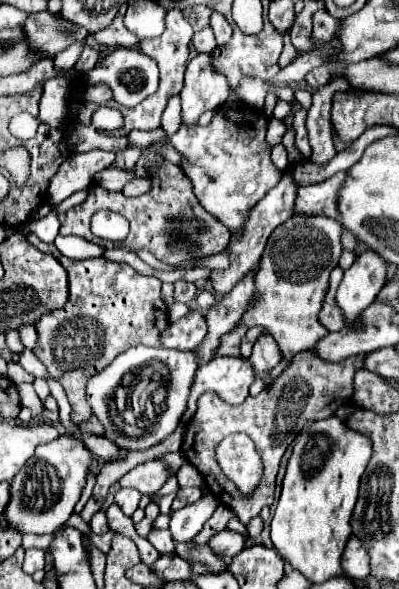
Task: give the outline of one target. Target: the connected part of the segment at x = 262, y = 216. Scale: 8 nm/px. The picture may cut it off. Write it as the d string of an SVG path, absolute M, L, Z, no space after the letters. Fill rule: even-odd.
M286 170L286 172L282 174L282 180L258 202L258 206L254 206L254 210L250 210L250 218L246 220L246 226L244 226L244 236L238 238L238 240L232 238L230 244L228 244L232 266L230 266L226 272L212 270L212 274L210 274L214 292L218 292L218 294L228 294L250 270L256 270L270 232L272 232L278 224L286 222L286 218L290 218L290 216L294 214L294 202L296 202L296 196L298 196L298 188L300 188L300 186L298 186L298 182L294 180L292 170Z

